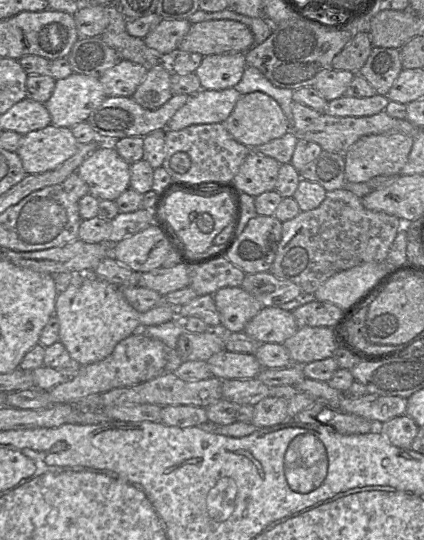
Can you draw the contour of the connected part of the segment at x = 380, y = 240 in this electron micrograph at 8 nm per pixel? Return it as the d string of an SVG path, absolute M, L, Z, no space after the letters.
M349 190L328 191L319 207L300 211L293 219L282 222L282 237L269 272L280 280L289 280L302 291L315 291L334 274L367 262L386 262L390 247L404 223L396 216L380 211L368 210L361 198Z

